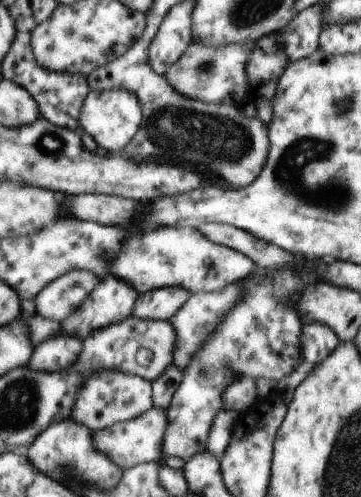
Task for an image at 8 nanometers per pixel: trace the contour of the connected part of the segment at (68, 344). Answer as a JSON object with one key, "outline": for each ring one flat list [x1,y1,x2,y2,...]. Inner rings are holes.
{"outline":[[57,335,34,348,27,366,34,371,63,372,78,362,82,347,83,342,75,337]]}

